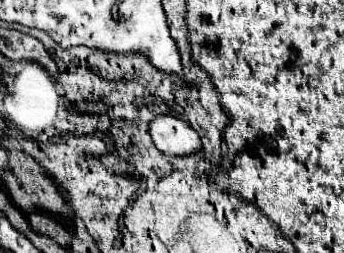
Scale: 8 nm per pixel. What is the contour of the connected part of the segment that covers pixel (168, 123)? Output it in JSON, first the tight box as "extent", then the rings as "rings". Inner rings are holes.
{"extent":[149,115,201,157],"rings":[[[159,115],[149,127],[155,147],[167,157],[187,157],[201,149],[199,135],[177,117]]]}

